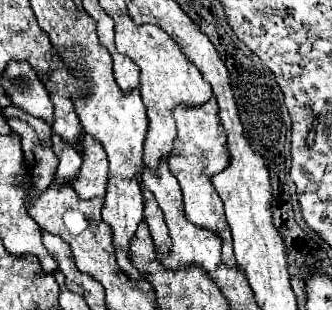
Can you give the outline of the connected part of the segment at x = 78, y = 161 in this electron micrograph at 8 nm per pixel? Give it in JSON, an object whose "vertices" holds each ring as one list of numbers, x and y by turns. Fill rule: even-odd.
{"vertices":[[58,133,52,135,52,149,60,159,58,171,56,171,56,185,64,185,70,179,74,179,78,175,78,169,82,165,82,155,80,155,80,147,66,143]]}

